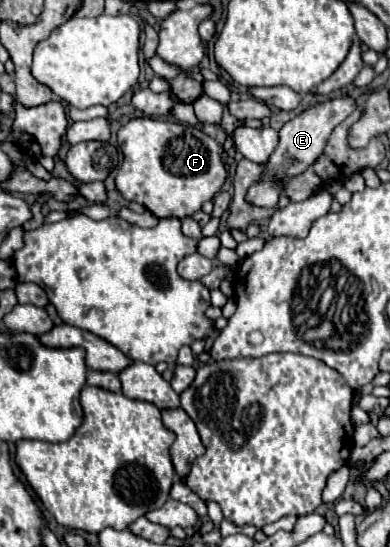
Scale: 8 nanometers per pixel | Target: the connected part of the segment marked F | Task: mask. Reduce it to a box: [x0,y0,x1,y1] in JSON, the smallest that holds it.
[116,117,226,219]

